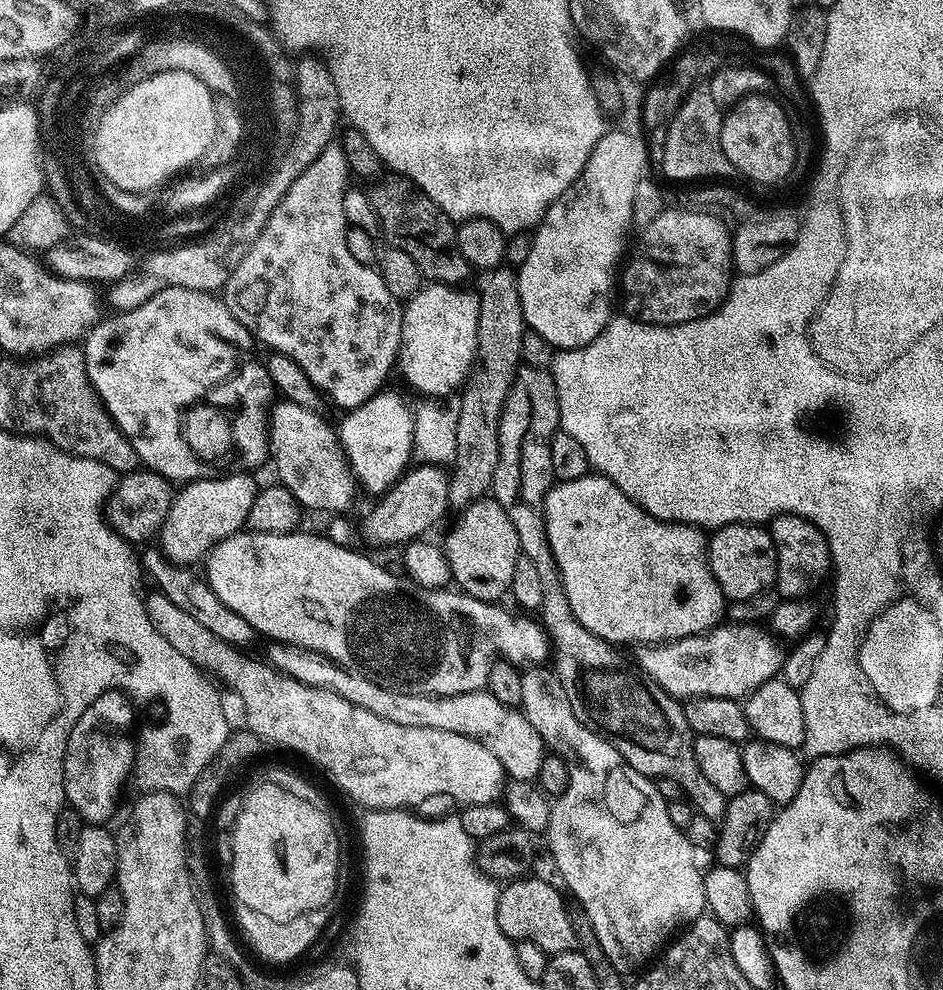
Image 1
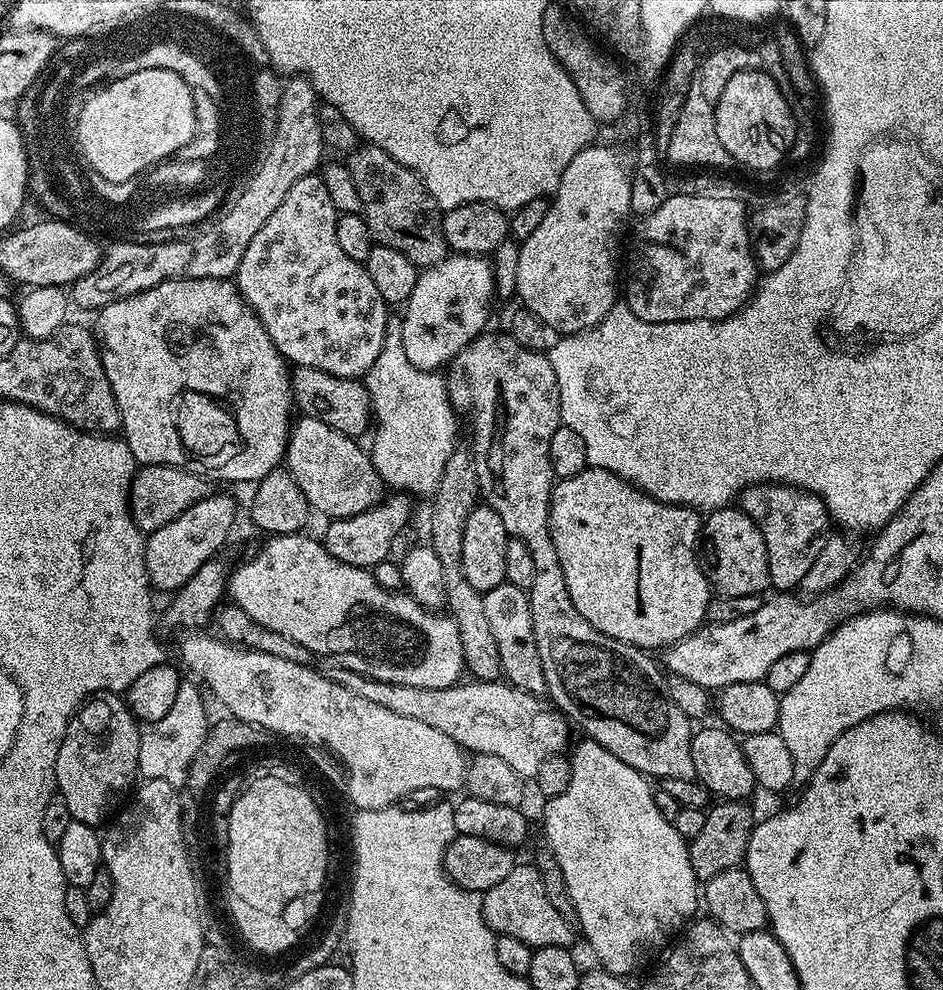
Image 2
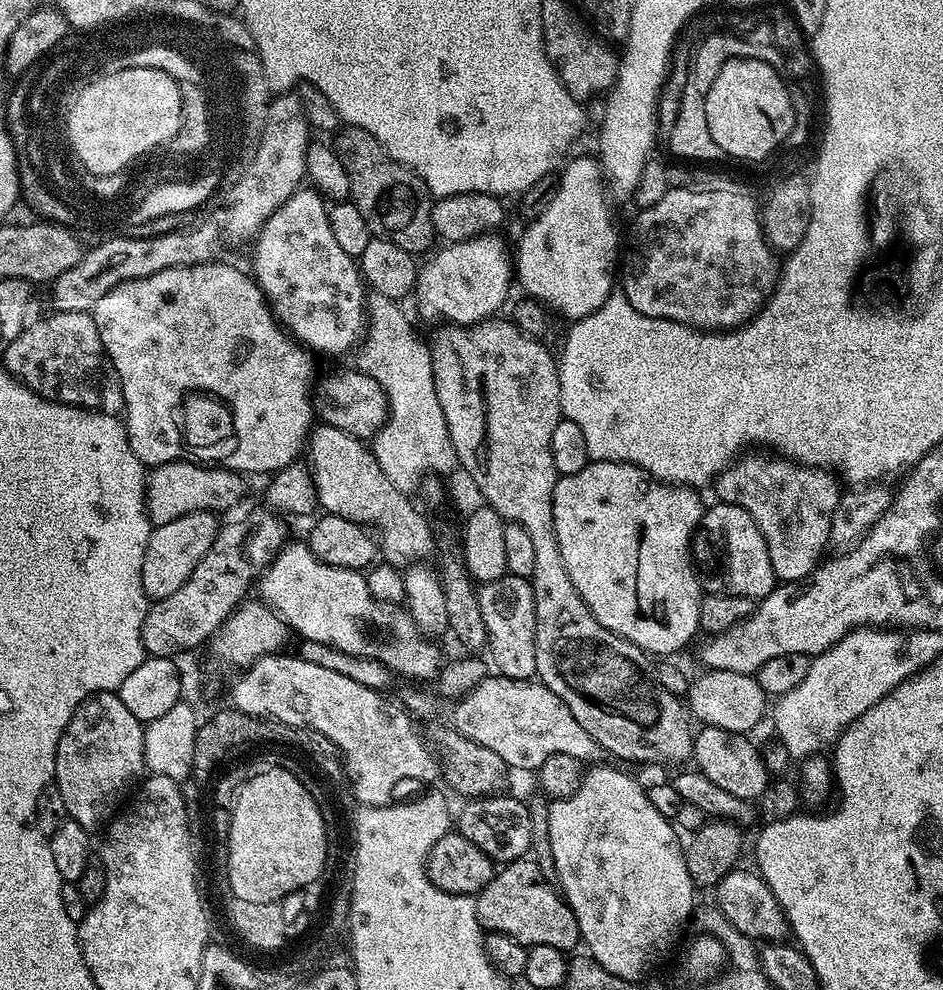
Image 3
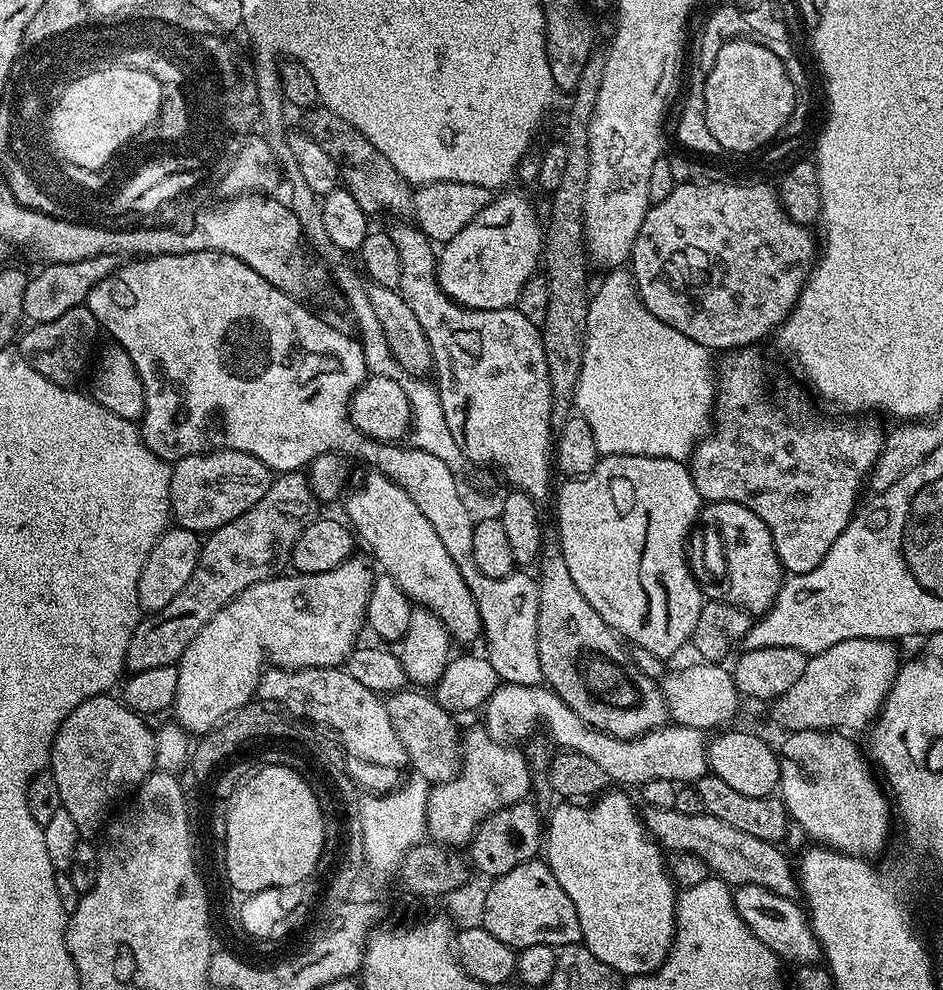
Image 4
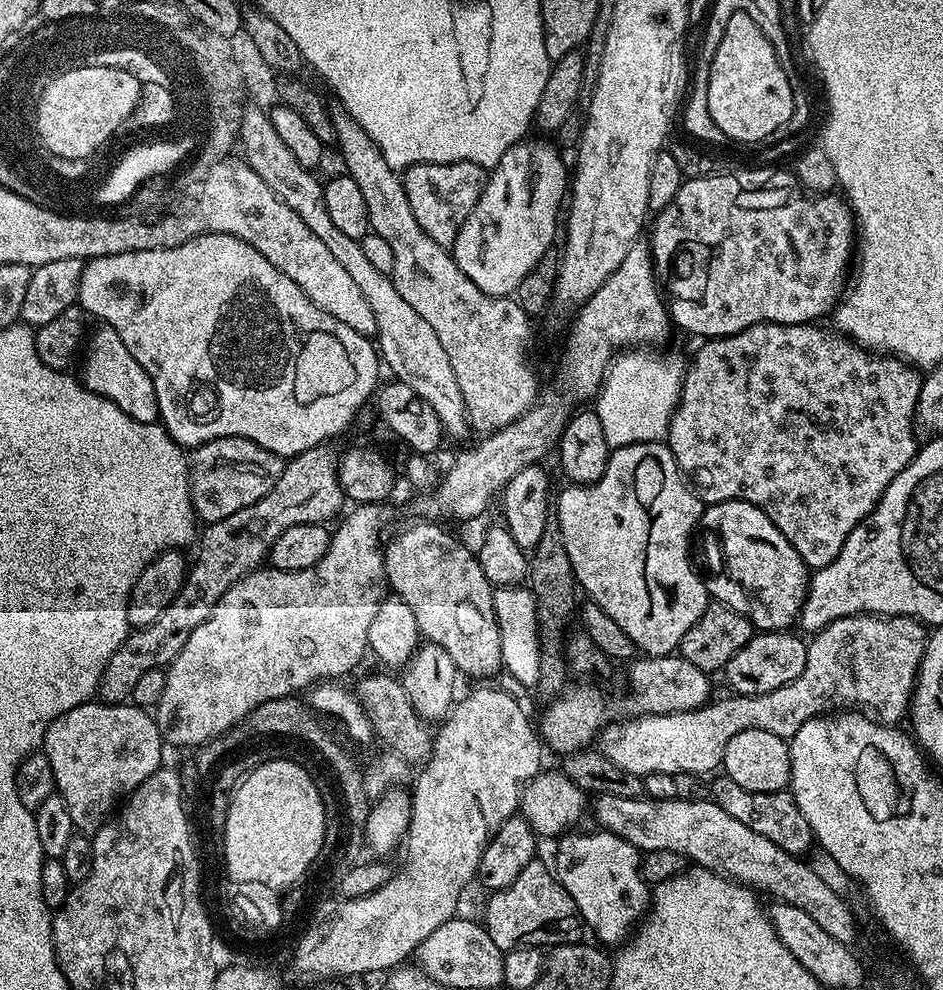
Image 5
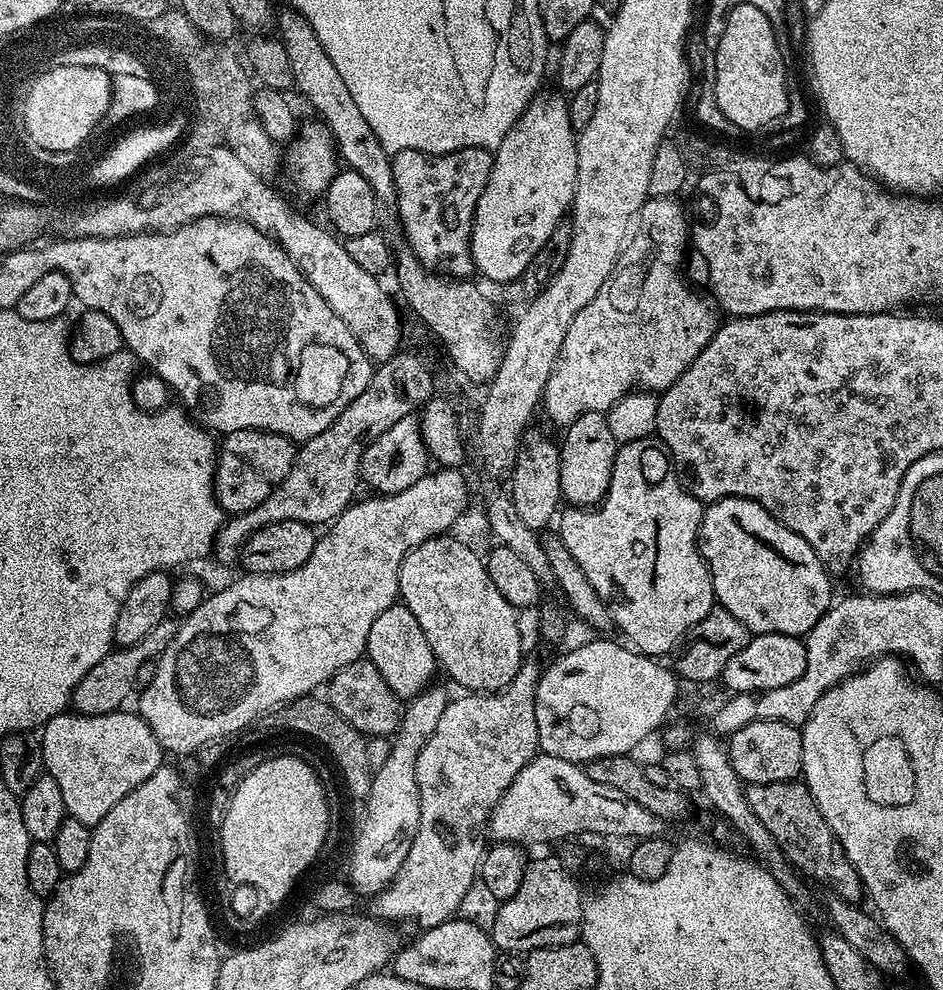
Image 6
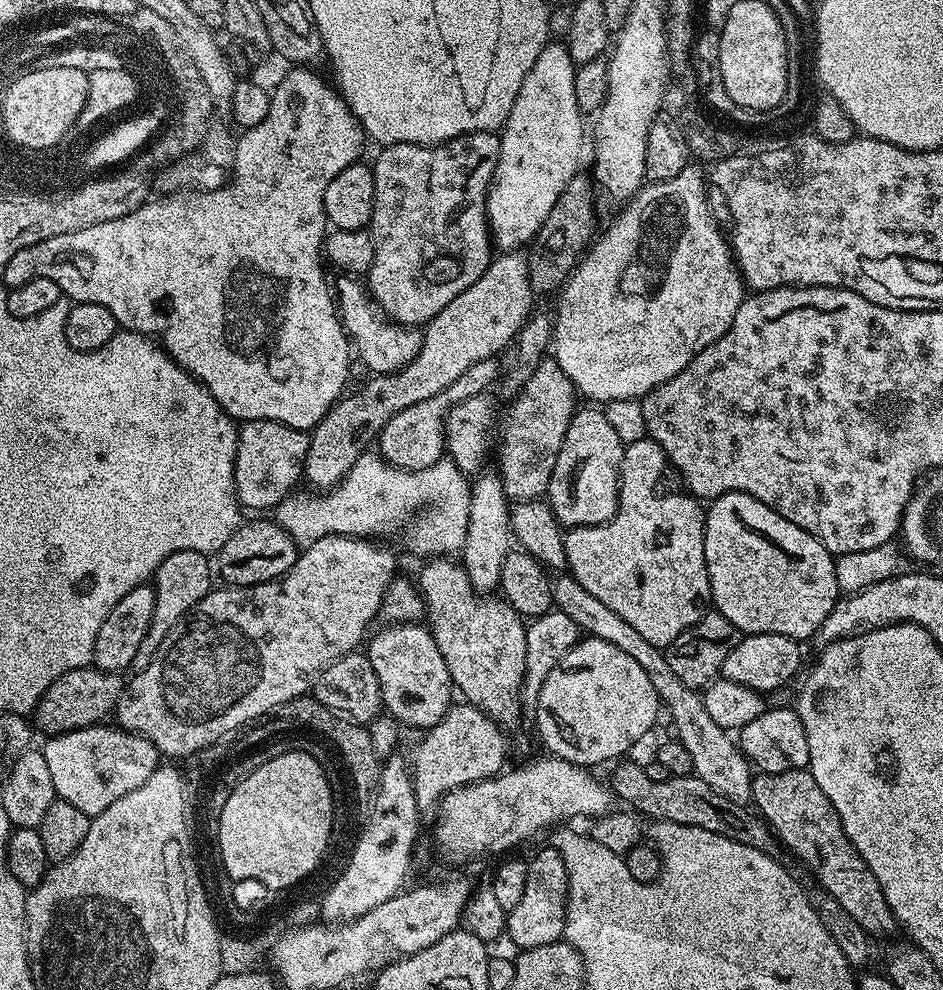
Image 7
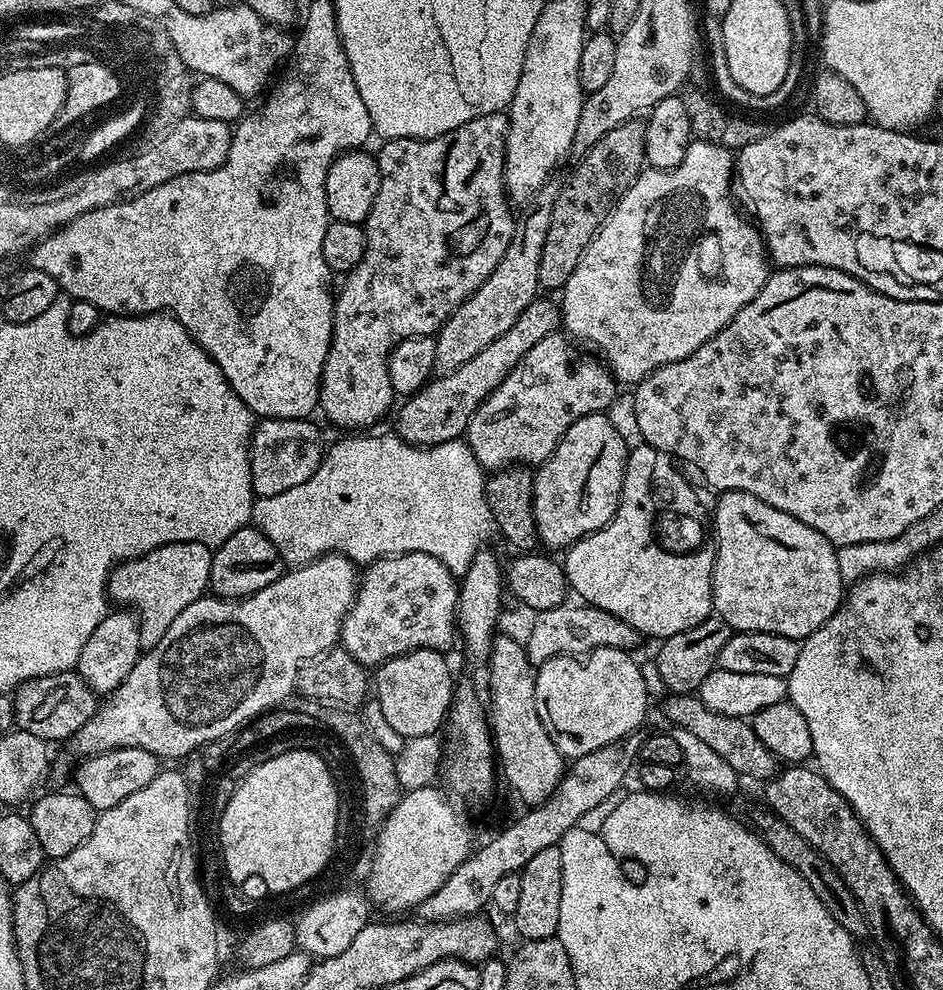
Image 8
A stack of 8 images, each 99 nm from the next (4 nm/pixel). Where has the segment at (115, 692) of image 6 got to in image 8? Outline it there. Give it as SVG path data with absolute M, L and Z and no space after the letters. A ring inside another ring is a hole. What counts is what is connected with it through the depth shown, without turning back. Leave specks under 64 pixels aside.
M70 671L59 672L58 674L46 674L45 676L39 676L33 680L26 681L19 688L15 689L10 703L12 705L12 718L15 727L19 731L25 732L26 734L34 734L38 738L49 742L55 742L55 740L68 742L71 741L75 732L82 730L82 726L90 718L94 718L98 707L98 696L79 674L75 671Z

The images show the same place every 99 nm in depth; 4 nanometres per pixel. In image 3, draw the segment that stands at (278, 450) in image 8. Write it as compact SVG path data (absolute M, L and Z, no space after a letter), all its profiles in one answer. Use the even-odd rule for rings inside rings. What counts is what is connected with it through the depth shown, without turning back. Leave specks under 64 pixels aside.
M191 459L175 460L169 464L155 465L146 476L146 511L153 525L174 522L182 514L215 512L223 514L244 496L245 477L230 468L209 466Z

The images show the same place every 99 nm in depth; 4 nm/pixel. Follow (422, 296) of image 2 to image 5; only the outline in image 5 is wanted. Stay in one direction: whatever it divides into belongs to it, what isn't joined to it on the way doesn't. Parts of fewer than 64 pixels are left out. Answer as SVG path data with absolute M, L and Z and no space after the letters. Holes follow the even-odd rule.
M525 138L510 146L499 164L491 169L483 194L474 210L470 210L466 222L462 222L462 230L458 230L458 238L450 246L452 256L458 262L458 270L462 270L462 274L466 274L466 278L470 278L470 282L474 282L474 286L487 296L512 296L518 282L522 282L522 278L526 278L526 274L530 274L530 270L534 270L537 262L553 247L556 215L570 188L570 168L564 165L565 157L559 147L555 143L532 139Z

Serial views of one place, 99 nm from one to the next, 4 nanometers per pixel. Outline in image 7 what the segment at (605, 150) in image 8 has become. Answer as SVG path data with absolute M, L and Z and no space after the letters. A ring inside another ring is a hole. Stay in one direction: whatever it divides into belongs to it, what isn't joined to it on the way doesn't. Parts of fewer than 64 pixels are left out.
M577 174L568 183L566 190L562 190L558 202L554 202L554 210L550 210L546 222L540 227L540 232L530 245L528 277L533 293L540 295L541 292L544 296L550 295L551 292L559 293L597 235L596 204L592 201L594 184L587 175L585 176Z

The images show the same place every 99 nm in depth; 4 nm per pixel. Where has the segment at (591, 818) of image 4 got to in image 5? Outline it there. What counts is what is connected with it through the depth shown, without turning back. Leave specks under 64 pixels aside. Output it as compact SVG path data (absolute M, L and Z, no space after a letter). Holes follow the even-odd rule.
M595 831L565 835L557 843L561 844L556 848L554 871L566 894L574 898L583 927L587 931L589 928L601 945L619 945L629 939L634 926L644 919L650 907L650 885L640 873L640 849L613 832Z

